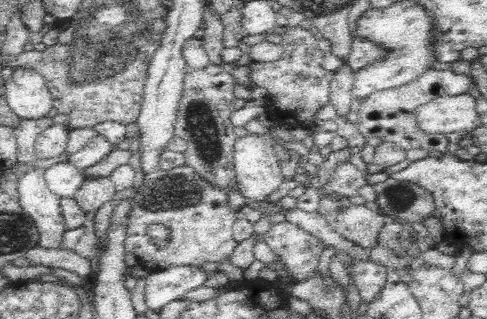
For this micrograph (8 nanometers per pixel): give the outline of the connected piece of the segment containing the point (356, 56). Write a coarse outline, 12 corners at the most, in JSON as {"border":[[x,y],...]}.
{"border":[[362,36],[354,37],[347,64],[356,75],[386,60],[386,46]]}

